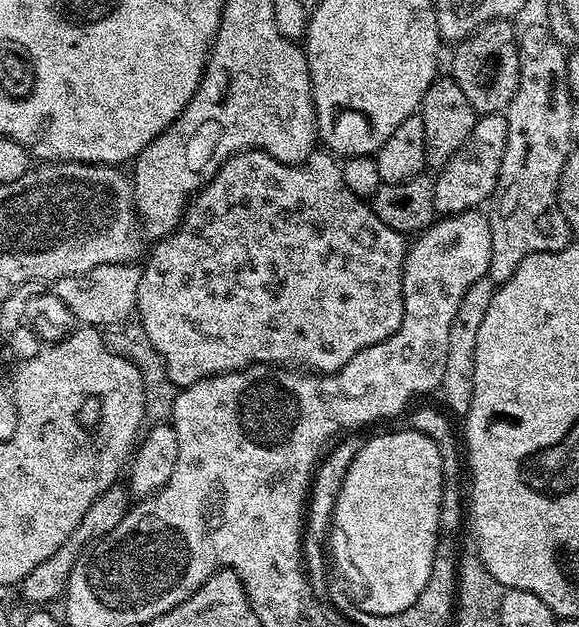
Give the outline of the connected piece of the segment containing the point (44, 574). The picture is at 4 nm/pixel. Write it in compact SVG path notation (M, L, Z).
M116 484L110 486L108 490L101 496L97 496L97 500L93 500L93 504L89 504L89 512L85 512L85 516L81 516L81 524L77 524L77 528L67 539L65 544L61 544L61 548L57 548L57 552L53 552L53 556L49 556L47 562L37 564L37 568L33 568L31 574L26 574L21 583L23 589L23 598L27 602L35 602L31 604L51 604L54 598L62 599L67 589L67 581L73 572L73 564L79 559L79 555L96 542L98 538L104 538L109 532L113 532L113 528L117 528L117 524L121 524L121 520L129 509L129 494L126 489L122 490L122 485Z

